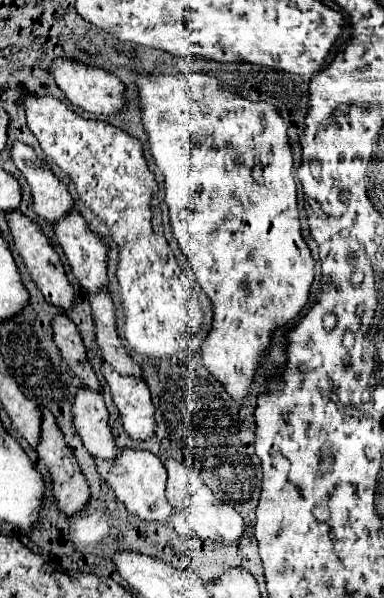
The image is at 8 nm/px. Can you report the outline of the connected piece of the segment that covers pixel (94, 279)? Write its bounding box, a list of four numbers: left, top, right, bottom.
[55,211,109,293]

